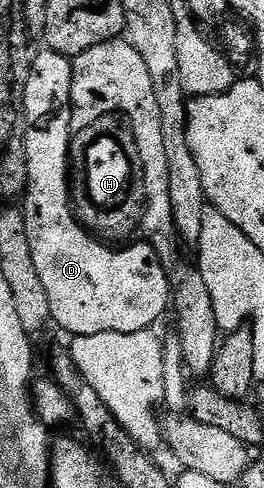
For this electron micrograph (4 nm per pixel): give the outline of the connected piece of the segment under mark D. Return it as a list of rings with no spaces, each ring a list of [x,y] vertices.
[[[48,48],[42,49],[42,51],[42,54],[39,52],[33,54],[33,69],[27,80],[27,92],[25,93],[25,151],[27,152],[29,184],[25,187],[23,195],[23,209],[27,220],[27,240],[31,240],[31,256],[35,256],[35,268],[43,280],[43,289],[47,292],[47,300],[51,300],[53,322],[56,325],[61,325],[69,333],[69,336],[95,336],[99,332],[119,332],[124,335],[127,332],[139,332],[156,327],[156,322],[170,309],[171,291],[165,265],[161,263],[161,258],[153,251],[153,247],[148,244],[133,244],[128,248],[110,248],[104,241],[98,240],[92,233],[87,232],[86,227],[75,217],[75,210],[71,205],[71,163],[69,161],[69,139],[71,137],[71,116],[73,115],[73,106],[71,105],[73,64],[70,59],[63,57],[59,52]]]

